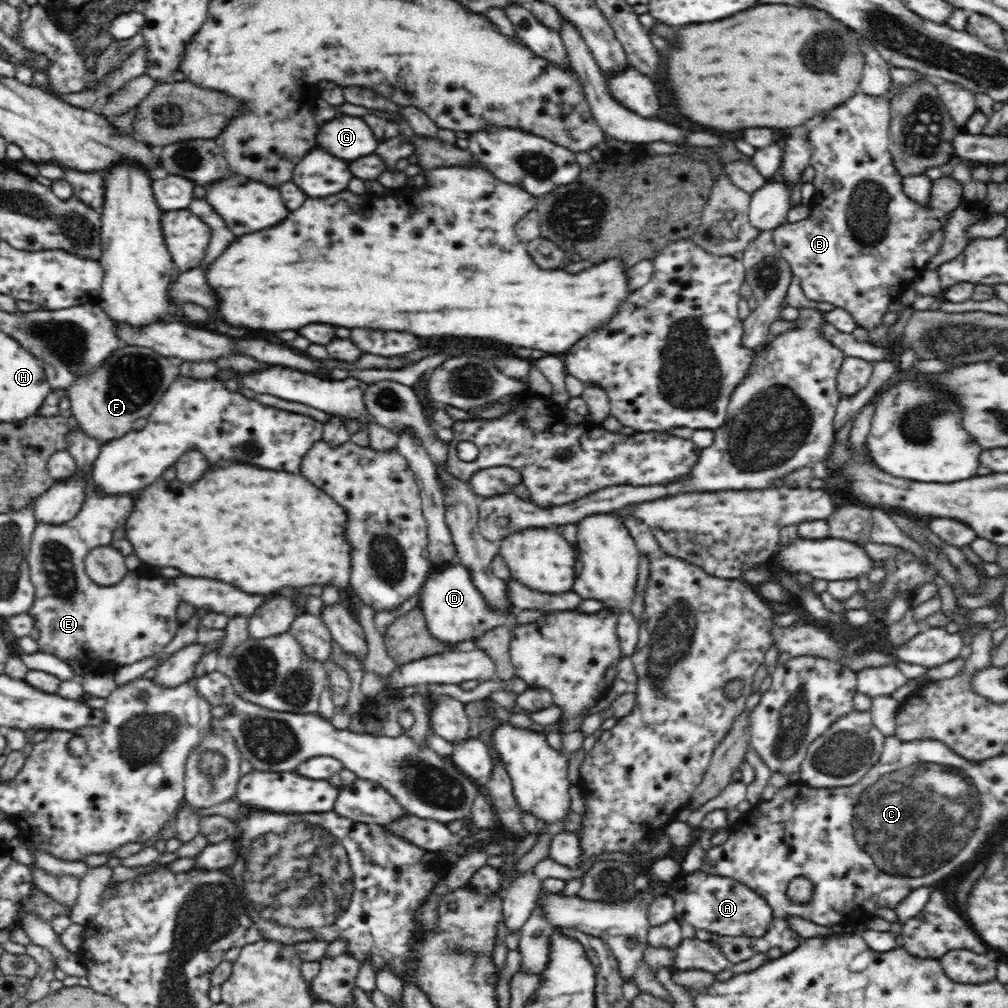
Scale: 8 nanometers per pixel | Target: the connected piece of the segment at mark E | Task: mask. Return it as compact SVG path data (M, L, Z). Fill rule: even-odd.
M89 487L85 495L82 508L74 518L70 519L70 522L60 526L38 522L32 532L27 562L30 579L35 587L35 598L27 614L34 619L34 630L29 636L36 641L40 652L53 654L67 663L68 660L75 660L82 665L85 673L102 671L102 673L114 674L114 670L120 666L153 657L176 636L177 630L182 626L177 616L178 606L182 602L193 605L196 610L209 608L209 611L224 614L228 618L246 617L249 620L262 604L269 600L268 595L250 595L236 586L230 586L218 580L185 575L174 579L139 578L131 572L115 586L98 586L92 583L90 577L86 575L87 555L94 548L109 546L114 538L112 532L118 528L124 528L134 508L132 505L134 494L102 495Z

